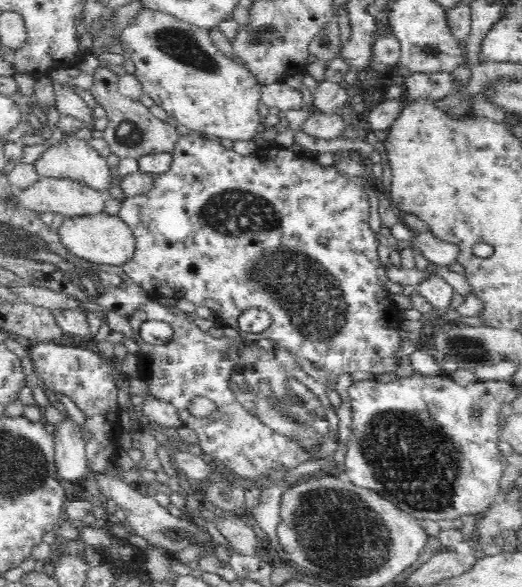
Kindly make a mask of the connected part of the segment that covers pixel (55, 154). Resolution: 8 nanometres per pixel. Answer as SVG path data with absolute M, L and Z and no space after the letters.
M75 135L70 139L54 138L50 147L38 156L35 170L40 178L51 177L82 181L88 186L106 193L110 190L110 181L112 181L110 166L106 163L105 158L98 154L87 141L77 139Z

